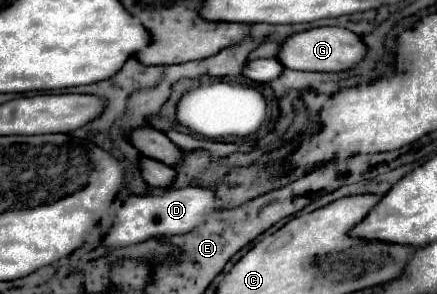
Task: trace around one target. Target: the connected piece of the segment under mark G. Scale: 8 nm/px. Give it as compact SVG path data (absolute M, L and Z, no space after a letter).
M314 27L290 35L280 45L276 59L284 63L286 69L296 69L296 71L342 71L362 61L364 53L366 53L366 45L352 31L342 27Z

